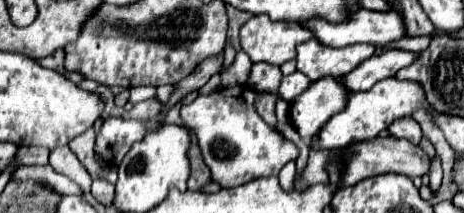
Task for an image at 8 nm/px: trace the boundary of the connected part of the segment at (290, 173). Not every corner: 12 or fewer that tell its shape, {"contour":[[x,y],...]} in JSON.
{"contour":[[295,161],[287,163],[281,173],[279,181],[285,191],[294,189]]}

